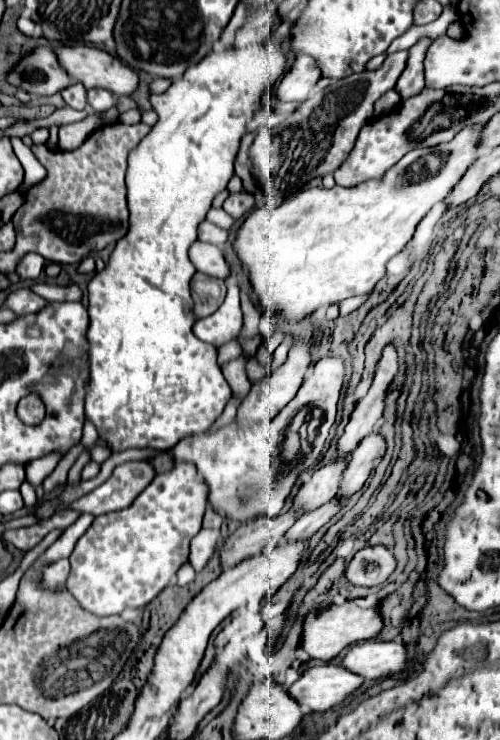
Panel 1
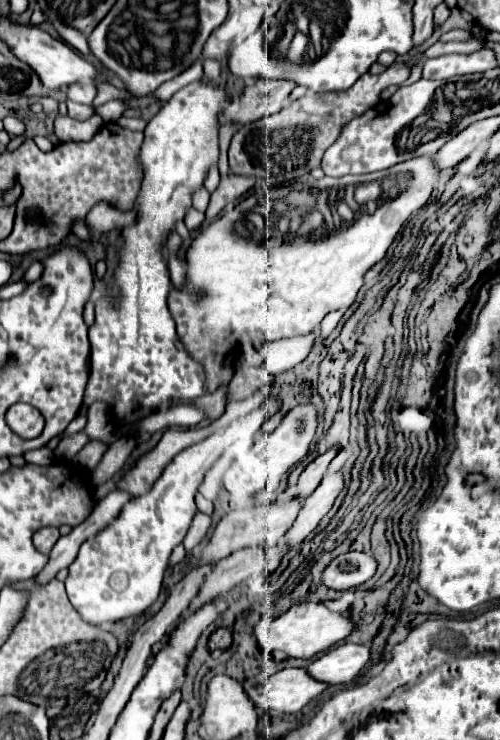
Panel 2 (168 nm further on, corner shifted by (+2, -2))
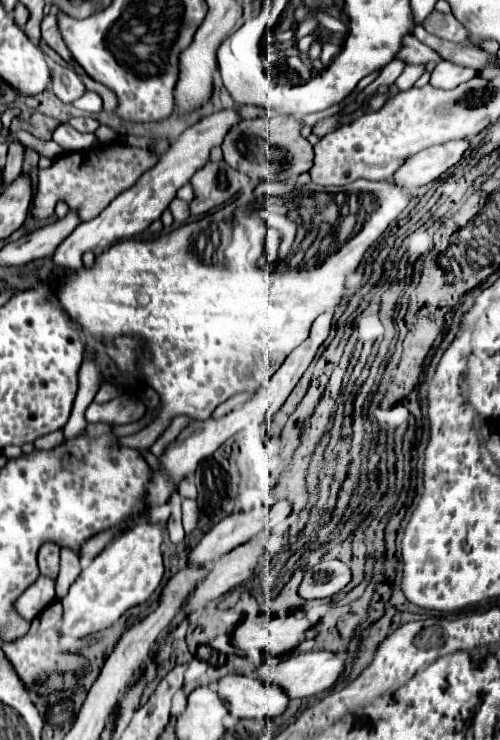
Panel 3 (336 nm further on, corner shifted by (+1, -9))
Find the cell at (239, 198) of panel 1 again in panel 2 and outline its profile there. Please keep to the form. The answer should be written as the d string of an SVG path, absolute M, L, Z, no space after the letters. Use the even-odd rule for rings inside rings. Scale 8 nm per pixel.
M231 174L231 176L227 176L227 178L221 178L221 184L219 184L219 188L211 194L211 202L209 202L209 208L207 208L207 212L205 212L207 222L215 220L215 218L221 214L221 210L223 210L231 200L243 196L243 194L245 194L247 190L251 190L253 186L255 186L255 180L245 178L245 176L235 176L235 174Z

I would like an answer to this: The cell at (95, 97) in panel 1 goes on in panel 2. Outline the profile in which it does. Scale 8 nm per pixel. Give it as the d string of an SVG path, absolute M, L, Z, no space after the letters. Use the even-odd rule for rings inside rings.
M71 84L69 90L67 90L67 96L75 102L81 102L81 104L93 104L95 96L97 96L97 88L95 86L89 86L89 84Z

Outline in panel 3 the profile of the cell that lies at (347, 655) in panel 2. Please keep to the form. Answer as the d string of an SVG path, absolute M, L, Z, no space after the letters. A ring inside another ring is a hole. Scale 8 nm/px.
M310 651L300 655L288 655L288 657L270 657L256 669L256 673L264 683L276 685L282 691L286 691L290 699L302 699L302 697L312 697L330 689L336 683L342 669L344 669L344 659L340 659L336 653Z

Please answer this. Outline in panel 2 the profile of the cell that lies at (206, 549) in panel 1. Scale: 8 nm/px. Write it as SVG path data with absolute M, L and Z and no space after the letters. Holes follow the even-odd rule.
M197 512L197 514L195 514L195 520L193 520L193 524L191 524L191 530L187 532L187 536L185 536L185 540L183 540L185 550L191 552L191 550L205 538L205 534L207 534L209 528L211 528L211 518L209 518L207 514Z

